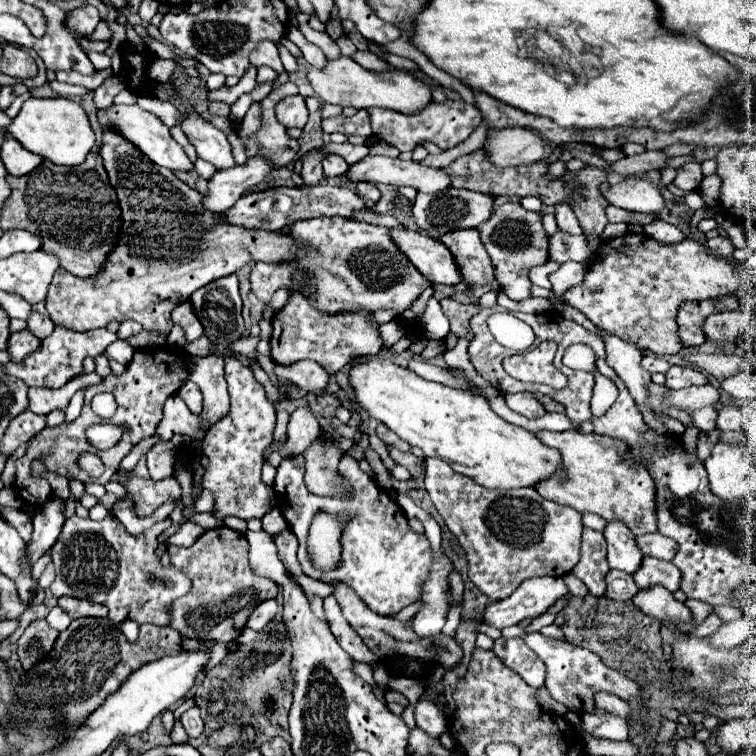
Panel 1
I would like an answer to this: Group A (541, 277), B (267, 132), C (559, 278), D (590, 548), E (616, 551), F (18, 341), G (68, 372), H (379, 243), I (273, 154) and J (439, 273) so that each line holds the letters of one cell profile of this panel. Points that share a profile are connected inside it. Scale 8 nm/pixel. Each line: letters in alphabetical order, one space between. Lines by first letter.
A
B I
C
D
E
F
G
H
J

